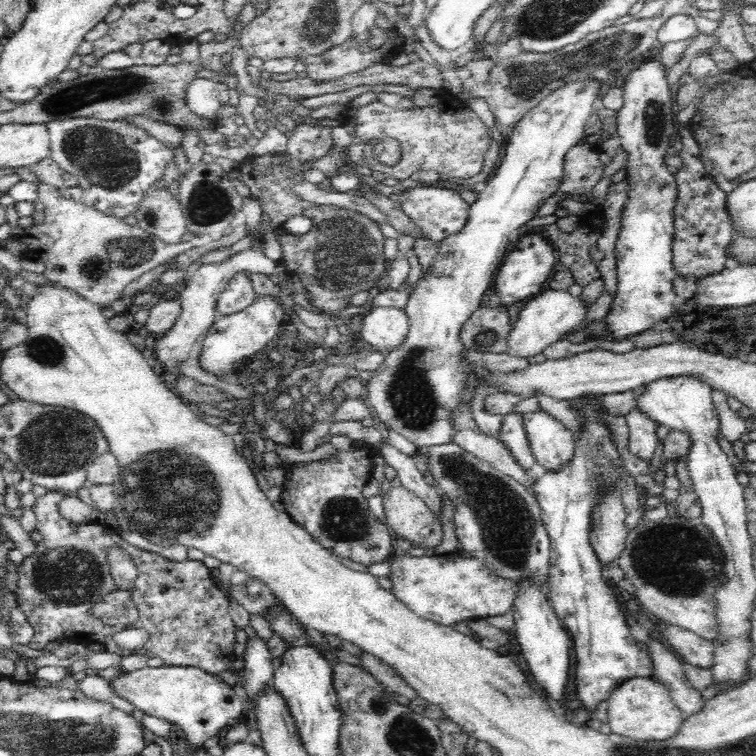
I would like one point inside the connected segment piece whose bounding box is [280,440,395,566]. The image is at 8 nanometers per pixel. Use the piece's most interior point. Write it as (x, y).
(325, 497)

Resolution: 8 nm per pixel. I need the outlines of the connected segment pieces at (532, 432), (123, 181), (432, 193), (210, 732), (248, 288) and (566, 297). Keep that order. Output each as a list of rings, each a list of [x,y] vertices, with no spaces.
[[[544,410],[524,412],[523,429],[538,464],[546,469],[559,467],[571,458],[574,450],[572,431]]]
[[[88,116],[53,118],[43,125],[49,133],[46,157],[76,176],[88,206],[114,218],[133,214],[144,193],[162,178],[173,160],[172,150],[130,122]]]
[[[422,187],[406,190],[398,199],[402,210],[415,222],[421,236],[427,241],[439,243],[452,233],[458,232],[467,221],[470,203],[462,199],[459,191],[438,187]]]
[[[146,666],[135,671],[128,670],[126,676],[116,677],[110,683],[118,695],[130,701],[135,708],[180,726],[188,738],[186,748],[198,748],[211,736],[223,734],[231,724],[242,719],[246,703],[233,685],[192,666]]]
[[[241,270],[228,279],[224,292],[218,298],[217,310],[220,314],[232,314],[244,310],[257,297],[250,280],[250,271]]]
[[[548,288],[527,301],[525,308],[521,310],[519,317],[507,336],[506,352],[528,358],[540,354],[547,346],[553,342],[570,334],[576,326],[579,326],[590,312],[590,306],[582,296],[574,296],[572,292],[566,290],[554,290]]]

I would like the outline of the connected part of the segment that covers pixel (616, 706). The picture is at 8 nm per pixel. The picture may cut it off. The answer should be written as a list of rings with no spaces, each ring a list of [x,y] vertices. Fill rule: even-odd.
[[[633,678],[622,683],[607,698],[610,732],[635,741],[665,741],[678,732],[684,722],[681,710],[668,689],[656,678]]]

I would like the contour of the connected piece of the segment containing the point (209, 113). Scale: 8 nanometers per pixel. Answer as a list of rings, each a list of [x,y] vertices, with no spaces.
[[[196,77],[189,82],[185,94],[188,108],[194,113],[202,115],[209,121],[215,118],[222,104],[218,101],[218,93],[222,85],[216,80]]]

